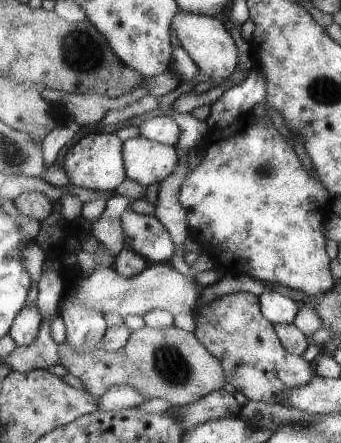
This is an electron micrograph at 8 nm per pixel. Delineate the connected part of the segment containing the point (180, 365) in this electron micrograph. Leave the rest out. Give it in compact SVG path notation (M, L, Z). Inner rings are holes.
M145 325L141 329L133 331L127 345L120 350L107 351L99 346L93 351L80 354L67 343L60 345L60 364L68 370L68 373L79 378L96 398L100 398L110 387L131 386L139 390L146 398L160 397L171 403L173 407L189 405L209 395L215 390L223 389L226 382L226 371L223 369L222 361L213 355L207 346L194 332L188 333L179 327L154 328Z

